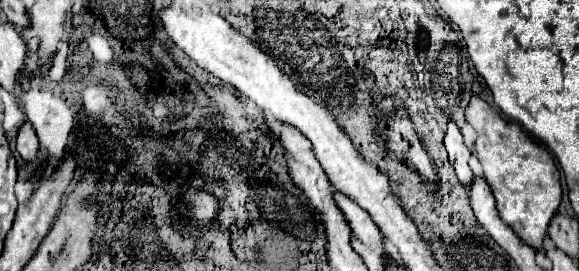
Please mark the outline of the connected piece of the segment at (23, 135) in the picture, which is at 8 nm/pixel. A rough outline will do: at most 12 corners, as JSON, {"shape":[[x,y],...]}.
{"shape":[[28,120],[18,130],[16,148],[24,162],[34,162],[40,148]]}

